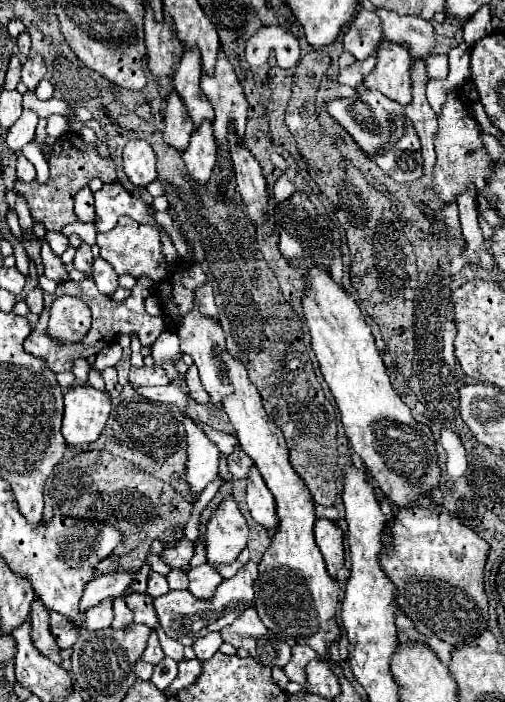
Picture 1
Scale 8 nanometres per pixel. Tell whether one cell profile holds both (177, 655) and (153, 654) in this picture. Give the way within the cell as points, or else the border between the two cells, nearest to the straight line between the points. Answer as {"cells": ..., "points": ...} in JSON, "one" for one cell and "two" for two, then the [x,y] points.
{"cells":"two","points":[[154,630],[157,633],[157,636],[159,637],[161,648],[163,649],[163,652],[166,655]]}

